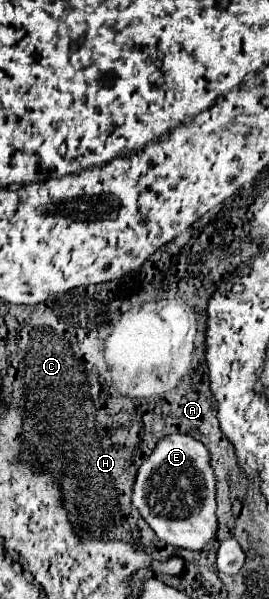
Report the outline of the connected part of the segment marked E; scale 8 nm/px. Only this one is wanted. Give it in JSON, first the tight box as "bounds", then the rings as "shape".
{"bounds":[133,435,217,551],"shape":[[[169,435],[157,443],[137,473],[133,503],[161,541],[189,551],[203,549],[217,533],[215,473],[209,449],[191,435]]]}

